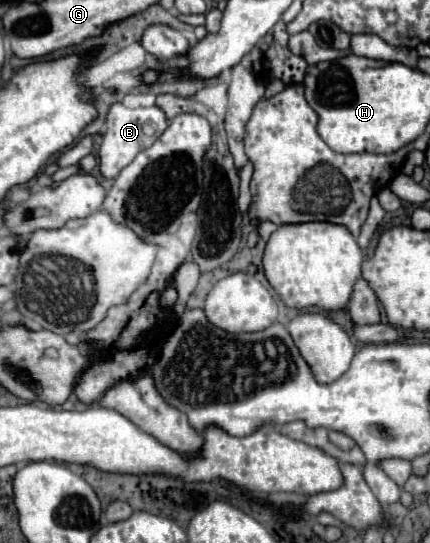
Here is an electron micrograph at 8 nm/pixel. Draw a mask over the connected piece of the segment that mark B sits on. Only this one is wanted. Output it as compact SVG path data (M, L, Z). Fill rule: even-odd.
M113 103L109 107L107 113L107 121L105 121L105 133L103 133L103 143L99 147L99 169L101 175L105 179L115 179L121 169L125 169L137 153L141 153L143 149L151 147L159 135L165 131L167 127L167 117L163 115L163 111L159 107L137 107L137 109L129 109L121 103Z

